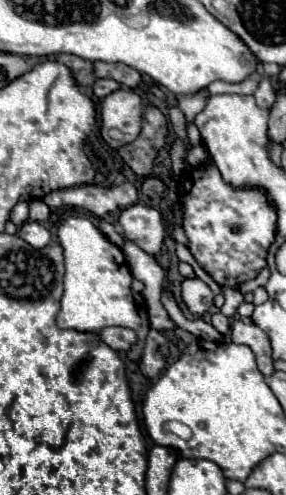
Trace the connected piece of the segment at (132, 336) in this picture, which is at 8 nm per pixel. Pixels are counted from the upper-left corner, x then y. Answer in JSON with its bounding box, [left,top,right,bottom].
[98,327,136,353]

